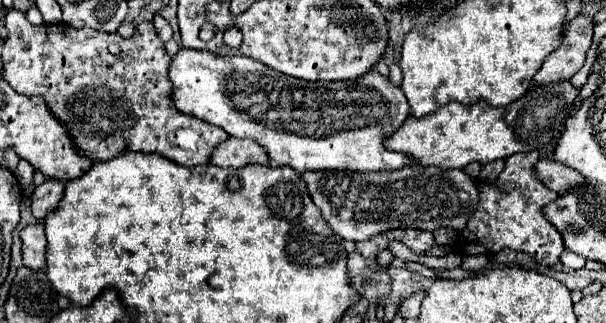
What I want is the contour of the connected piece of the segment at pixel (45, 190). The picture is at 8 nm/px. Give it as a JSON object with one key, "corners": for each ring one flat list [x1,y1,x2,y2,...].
{"corners":[[47,178,33,192,33,198,31,198,31,202,33,202,31,204,33,216,37,220,43,220,45,214,57,206,57,202,61,200,61,194,63,194,63,182,55,180,55,178]]}

